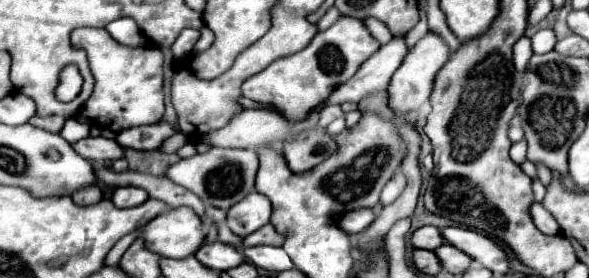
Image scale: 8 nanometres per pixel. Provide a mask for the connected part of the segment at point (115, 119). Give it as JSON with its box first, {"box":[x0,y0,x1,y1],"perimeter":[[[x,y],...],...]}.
{"box":[70,28,164,132],"perimeter":[[[76,28],[70,34],[72,46],[86,50],[96,86],[82,108],[82,114],[96,126],[112,132],[160,122],[164,116],[164,70],[160,48],[140,46],[130,48],[116,42],[106,28]]]}

